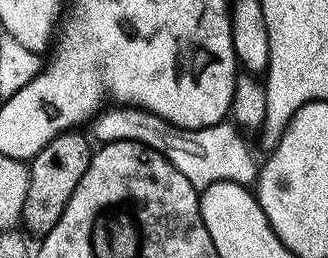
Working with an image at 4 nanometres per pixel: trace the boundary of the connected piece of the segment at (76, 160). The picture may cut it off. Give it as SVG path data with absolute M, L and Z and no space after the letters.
M78 129L66 130L58 134L41 152L30 159L29 188L25 192L25 208L23 209L22 229L28 235L42 236L47 234L57 220L61 220L61 212L65 212L65 204L69 204L69 196L77 188L81 176L85 176L85 168L89 168L89 160L93 153L93 142Z

